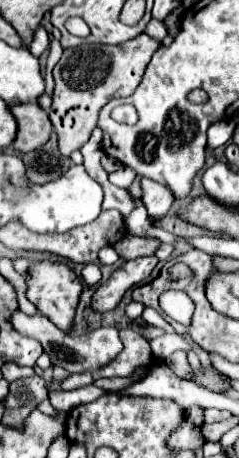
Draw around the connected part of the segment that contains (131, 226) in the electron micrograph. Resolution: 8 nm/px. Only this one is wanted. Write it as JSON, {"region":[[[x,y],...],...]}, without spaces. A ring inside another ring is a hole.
{"region":[[[137,206],[135,212],[131,212],[129,218],[125,218],[125,228],[129,234],[135,236],[145,236],[145,238],[157,238],[161,242],[173,242],[173,236],[163,232],[161,228],[157,228],[155,224],[149,222],[149,214],[145,210],[145,206]],[[167,238],[167,240],[165,240]]]}

